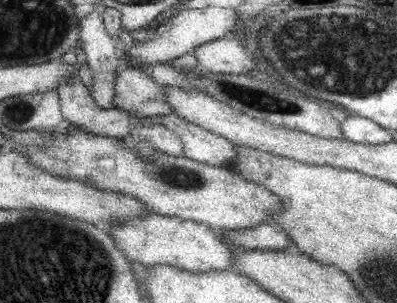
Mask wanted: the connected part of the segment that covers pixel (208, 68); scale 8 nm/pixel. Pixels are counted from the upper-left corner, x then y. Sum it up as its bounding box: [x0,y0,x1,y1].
[192,37,253,75]

